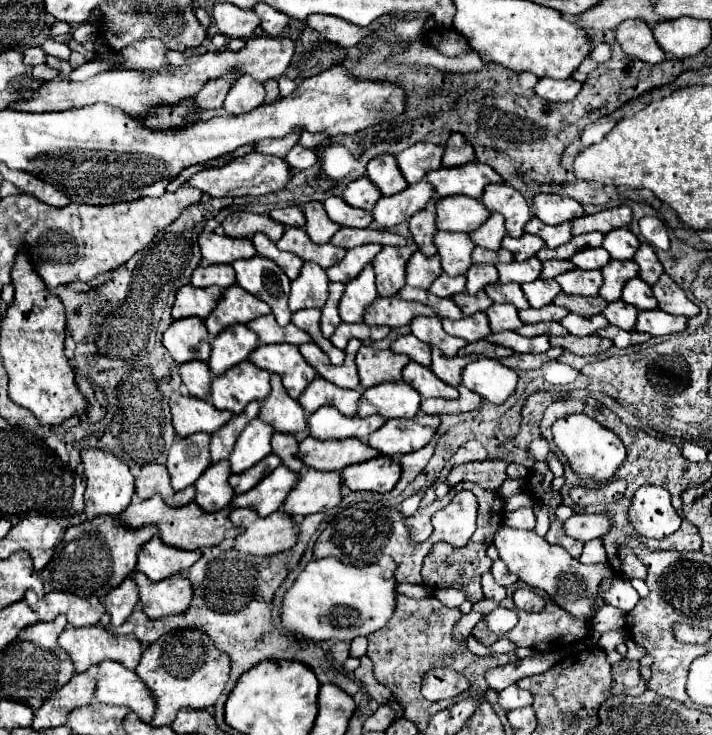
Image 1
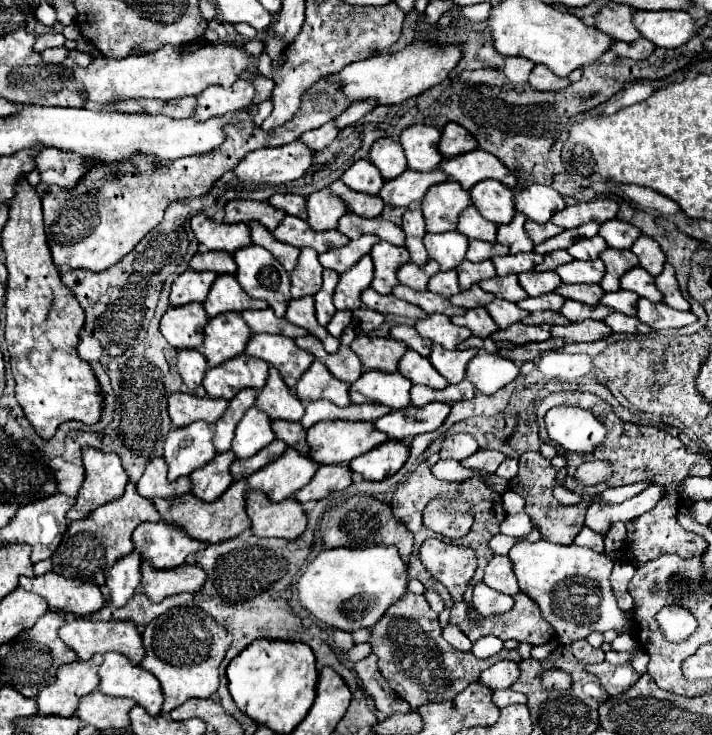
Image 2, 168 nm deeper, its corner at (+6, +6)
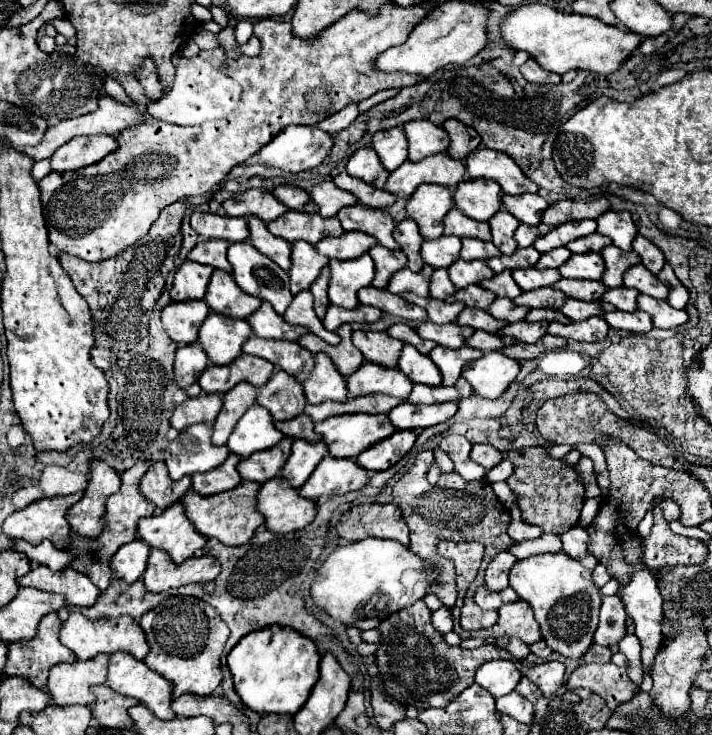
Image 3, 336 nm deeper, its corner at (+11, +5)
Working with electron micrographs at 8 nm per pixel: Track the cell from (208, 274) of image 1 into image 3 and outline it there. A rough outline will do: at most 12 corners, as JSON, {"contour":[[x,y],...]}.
{"contour":[[203,241],[187,259],[231,273],[227,261],[229,243]]}

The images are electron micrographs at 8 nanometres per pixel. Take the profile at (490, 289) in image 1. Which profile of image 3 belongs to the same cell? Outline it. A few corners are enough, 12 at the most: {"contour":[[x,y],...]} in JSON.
{"contour":[[509,269],[481,281],[497,297],[515,299],[523,293]]}

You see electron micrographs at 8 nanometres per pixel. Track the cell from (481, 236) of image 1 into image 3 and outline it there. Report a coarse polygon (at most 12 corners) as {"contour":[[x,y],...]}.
{"contour":[[459,209],[445,219],[445,235],[491,241],[489,223],[475,221]]}

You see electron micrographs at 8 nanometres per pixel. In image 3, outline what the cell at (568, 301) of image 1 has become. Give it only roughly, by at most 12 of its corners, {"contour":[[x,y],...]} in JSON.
{"contour":[[559,279],[553,289],[581,301],[605,293],[601,281]]}

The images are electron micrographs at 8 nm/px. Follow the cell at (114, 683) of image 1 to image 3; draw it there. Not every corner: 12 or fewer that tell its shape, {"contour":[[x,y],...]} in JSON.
{"contour":[[129,653],[109,657],[107,687],[173,719],[171,683]]}

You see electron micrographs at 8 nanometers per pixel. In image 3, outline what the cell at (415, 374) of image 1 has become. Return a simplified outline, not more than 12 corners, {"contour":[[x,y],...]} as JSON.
{"contour":[[413,345],[403,347],[397,367],[413,383],[441,385],[441,373]]}

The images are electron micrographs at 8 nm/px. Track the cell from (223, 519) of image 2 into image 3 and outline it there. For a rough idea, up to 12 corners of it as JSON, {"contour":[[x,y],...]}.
{"contour":[[259,483],[181,497],[195,529],[223,545],[247,543],[263,517]]}

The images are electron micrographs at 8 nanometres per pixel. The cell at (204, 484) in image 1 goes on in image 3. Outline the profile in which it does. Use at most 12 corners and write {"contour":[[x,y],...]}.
{"contour":[[231,453],[217,469],[193,475],[201,495],[229,491],[241,477],[235,469],[241,457]]}

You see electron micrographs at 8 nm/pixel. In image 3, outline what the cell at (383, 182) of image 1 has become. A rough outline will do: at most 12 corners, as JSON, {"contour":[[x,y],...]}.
{"contour":[[395,127],[373,135],[373,151],[391,173],[407,161],[407,139]]}

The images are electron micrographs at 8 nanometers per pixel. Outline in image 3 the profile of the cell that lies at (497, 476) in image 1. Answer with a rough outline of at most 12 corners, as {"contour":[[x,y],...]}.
{"contour":[[473,445],[471,459],[485,469],[501,463],[503,453],[491,445]]}

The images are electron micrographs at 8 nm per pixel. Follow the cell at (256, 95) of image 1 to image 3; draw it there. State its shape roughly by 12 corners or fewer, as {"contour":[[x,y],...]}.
{"contour":[[181,57],[173,89],[147,111],[181,127],[227,117],[241,87]]}

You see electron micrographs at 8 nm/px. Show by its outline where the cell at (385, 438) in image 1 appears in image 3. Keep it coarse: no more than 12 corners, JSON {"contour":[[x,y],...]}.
{"contour":[[457,403],[397,405],[389,411],[395,429],[425,429],[447,421]]}

